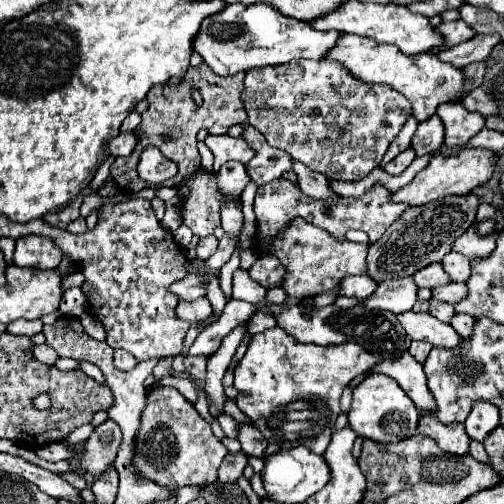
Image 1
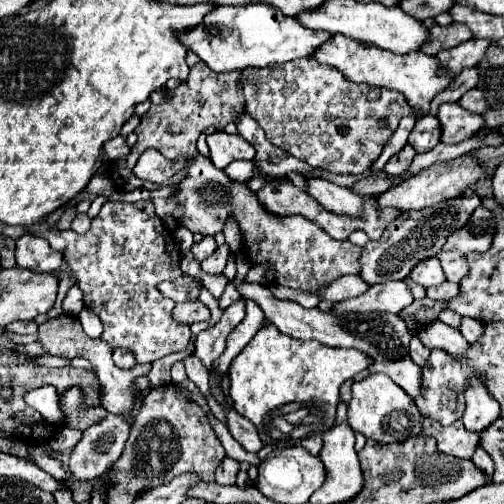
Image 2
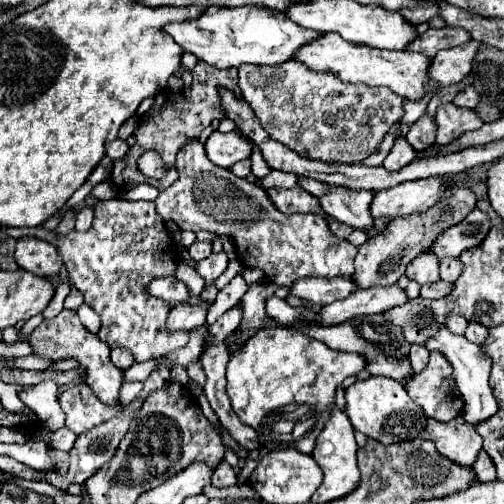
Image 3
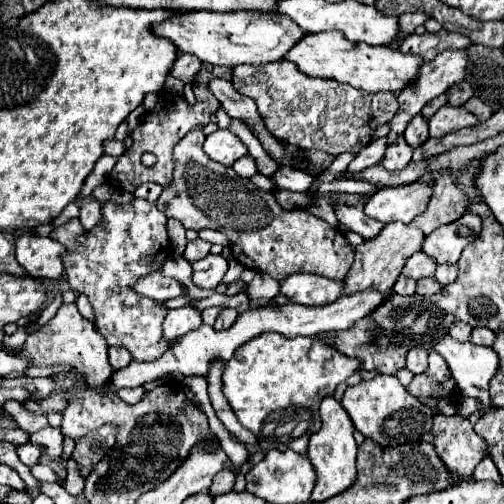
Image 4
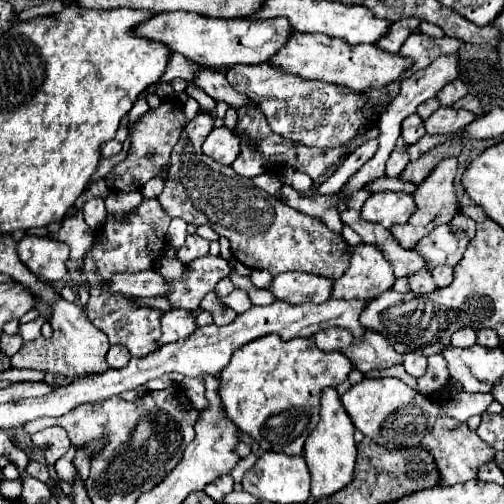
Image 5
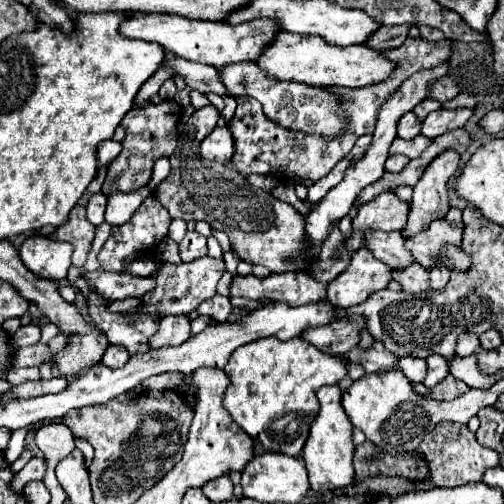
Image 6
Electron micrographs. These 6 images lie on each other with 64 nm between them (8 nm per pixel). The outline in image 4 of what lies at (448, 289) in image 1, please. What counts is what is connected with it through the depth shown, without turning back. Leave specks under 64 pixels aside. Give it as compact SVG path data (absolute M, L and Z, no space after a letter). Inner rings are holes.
M428 278L428 280L418 280L418 288L416 288L416 292L420 294L420 296L434 296L434 294L438 294L438 292L442 292L442 284L440 282L436 282L434 278Z

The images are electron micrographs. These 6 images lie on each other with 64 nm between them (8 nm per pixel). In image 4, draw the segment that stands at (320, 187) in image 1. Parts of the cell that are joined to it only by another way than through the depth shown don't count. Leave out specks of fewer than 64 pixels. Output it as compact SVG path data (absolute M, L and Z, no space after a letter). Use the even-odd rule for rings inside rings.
M366 196L356 206L334 202L334 212L336 212L336 218L338 218L340 224L348 226L352 232L358 232L366 240L370 240L370 238L374 238L374 236L380 234L380 230L382 230L384 224L378 222L378 220L368 218L364 214L364 204L366 204Z

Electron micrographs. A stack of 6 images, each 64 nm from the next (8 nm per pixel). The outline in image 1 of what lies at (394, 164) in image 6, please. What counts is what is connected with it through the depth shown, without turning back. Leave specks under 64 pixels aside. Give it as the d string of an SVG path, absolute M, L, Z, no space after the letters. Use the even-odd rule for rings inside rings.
M408 148L408 150L404 150L402 154L398 154L392 162L388 162L388 164L384 166L384 170L386 170L388 174L392 174L392 176L398 176L398 174L402 174L402 172L410 166L410 162L412 162L414 158L416 158L414 150Z

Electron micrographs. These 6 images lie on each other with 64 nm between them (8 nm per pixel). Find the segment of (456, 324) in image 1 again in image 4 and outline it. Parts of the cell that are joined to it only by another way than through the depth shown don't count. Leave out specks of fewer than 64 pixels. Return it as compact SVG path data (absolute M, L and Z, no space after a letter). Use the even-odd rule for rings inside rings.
M482 326L472 328L472 334L470 334L470 342L472 344L480 344L480 346L492 346L494 338L496 338L494 332L488 330L488 328L482 328Z

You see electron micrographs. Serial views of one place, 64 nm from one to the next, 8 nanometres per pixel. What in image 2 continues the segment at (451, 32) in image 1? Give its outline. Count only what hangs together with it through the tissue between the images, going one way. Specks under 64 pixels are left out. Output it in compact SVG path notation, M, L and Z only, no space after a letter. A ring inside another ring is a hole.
M452 22L448 26L432 26L432 42L424 44L422 52L436 56L440 50L454 48L470 38L472 38L472 32L464 24Z

